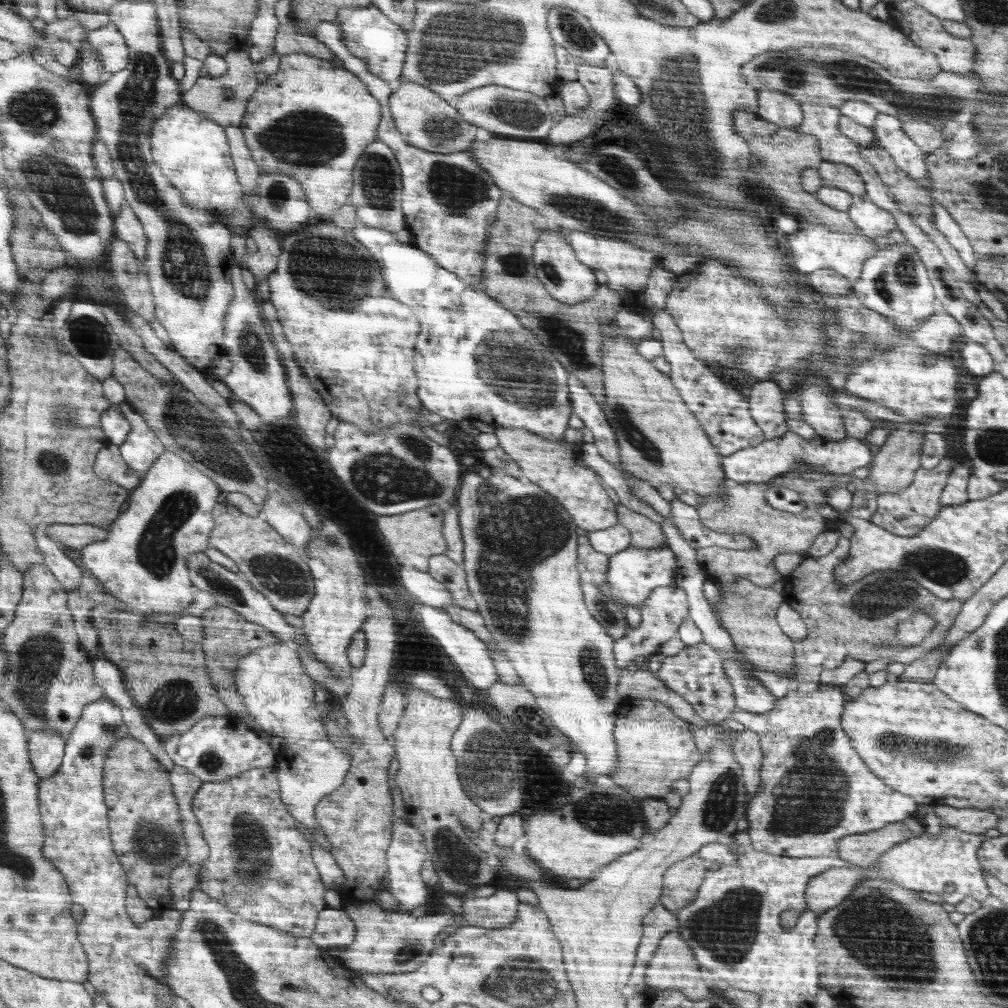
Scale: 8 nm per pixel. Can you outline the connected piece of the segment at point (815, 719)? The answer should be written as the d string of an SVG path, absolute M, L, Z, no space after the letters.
M822 684L816 692L788 692L776 701L770 712L754 714L736 709L730 716L743 724L746 730L757 731L762 740L764 763L761 784L748 806L746 818L749 822L746 832L750 834L754 850L790 858L834 858L838 856L838 847L844 838L880 830L908 818L918 809L914 799L892 790L859 757L842 727L846 699L841 687Z

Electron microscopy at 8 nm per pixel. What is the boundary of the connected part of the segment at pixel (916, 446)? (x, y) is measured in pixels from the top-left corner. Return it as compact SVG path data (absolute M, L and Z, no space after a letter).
M901 422L880 447L867 482L876 485L879 495L895 493L912 482L920 469L920 451L924 433L914 431L915 422Z

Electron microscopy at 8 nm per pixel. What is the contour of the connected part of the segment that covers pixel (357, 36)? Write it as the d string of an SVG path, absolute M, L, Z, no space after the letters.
M372 4L364 8L338 9L336 26L341 32L341 41L347 46L350 54L364 59L367 67L372 66L372 74L393 84L402 72L404 50L407 48L407 35L403 28Z

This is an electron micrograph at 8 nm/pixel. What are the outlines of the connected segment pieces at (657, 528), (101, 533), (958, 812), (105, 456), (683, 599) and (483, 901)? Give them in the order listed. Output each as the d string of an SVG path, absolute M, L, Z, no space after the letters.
M617 504L616 517L619 518L619 523L622 526L631 531L631 545L633 547L655 549L667 546L667 537L663 533L663 527L660 523L648 518L647 515Z
M54 524L49 525L47 533L60 546L81 552L91 544L108 540L108 537L111 535L111 527L105 529L95 524Z
M933 805L934 814L943 826L959 829L967 834L984 834L999 825L1000 816L978 809L960 809L952 806Z
M114 444L100 451L95 470L100 478L120 484L132 491L137 489L143 481L143 476L131 473L130 466L122 456L121 446Z
M675 584L659 586L646 599L646 603L640 606L642 621L639 626L630 628L628 632L618 640L615 640L614 653L616 670L623 672L627 667L632 667L635 660L648 659L649 656L657 654L659 646L677 636L679 626L689 616L687 606L687 594L685 590L678 588Z
M496 886L491 896L464 899L463 920L470 926L502 928L515 921L519 903L514 891Z

